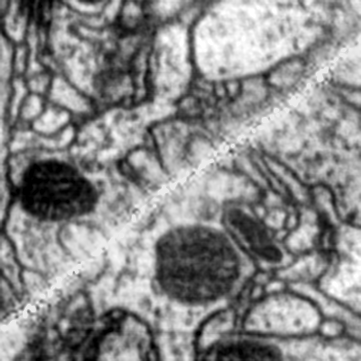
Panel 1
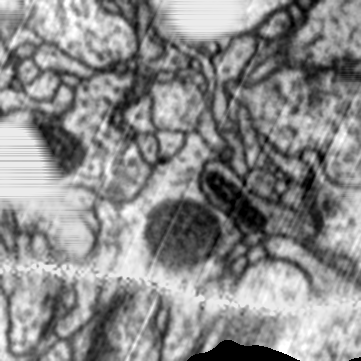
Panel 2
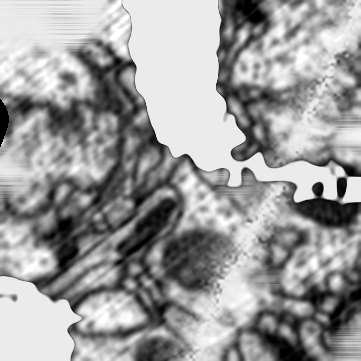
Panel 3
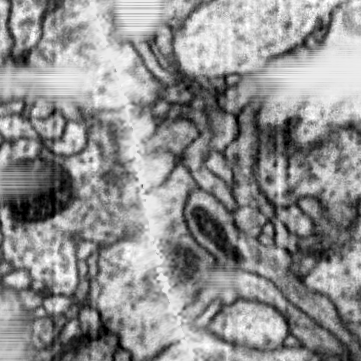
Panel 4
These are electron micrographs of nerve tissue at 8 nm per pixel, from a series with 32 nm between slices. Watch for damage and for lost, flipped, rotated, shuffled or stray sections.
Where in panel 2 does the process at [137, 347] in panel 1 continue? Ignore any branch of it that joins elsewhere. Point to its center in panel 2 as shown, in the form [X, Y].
[129, 353]

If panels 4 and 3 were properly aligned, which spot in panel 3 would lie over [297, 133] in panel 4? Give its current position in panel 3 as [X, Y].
[77, 119]

